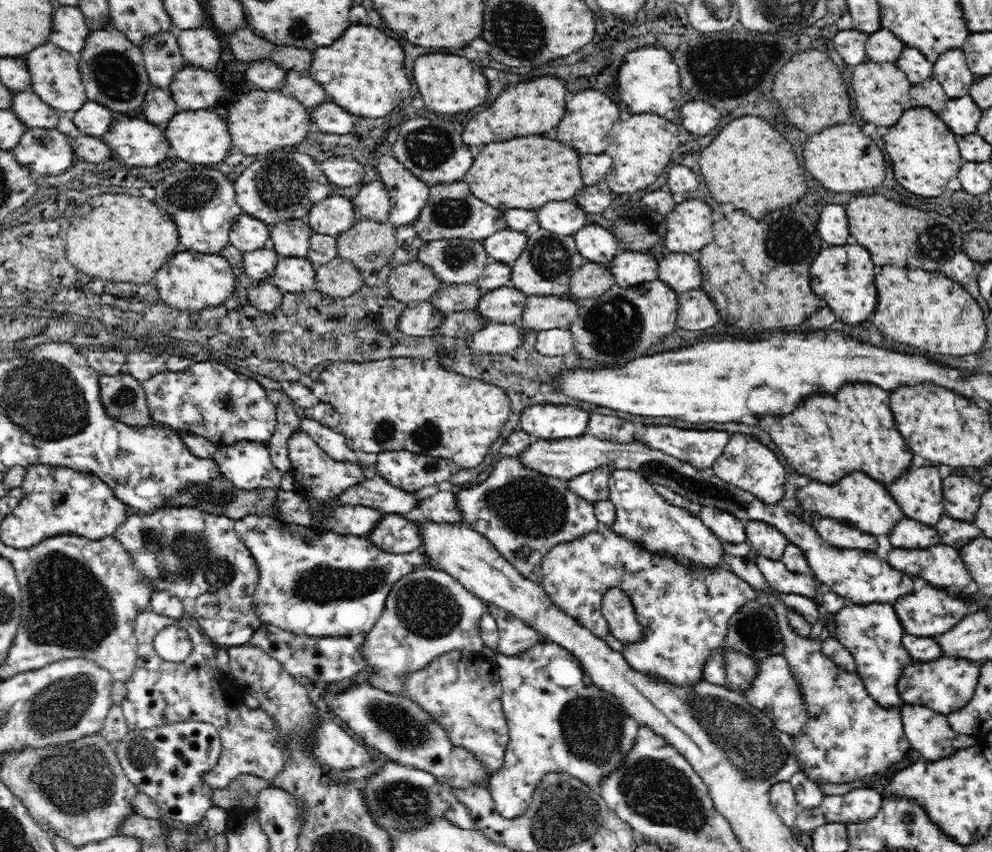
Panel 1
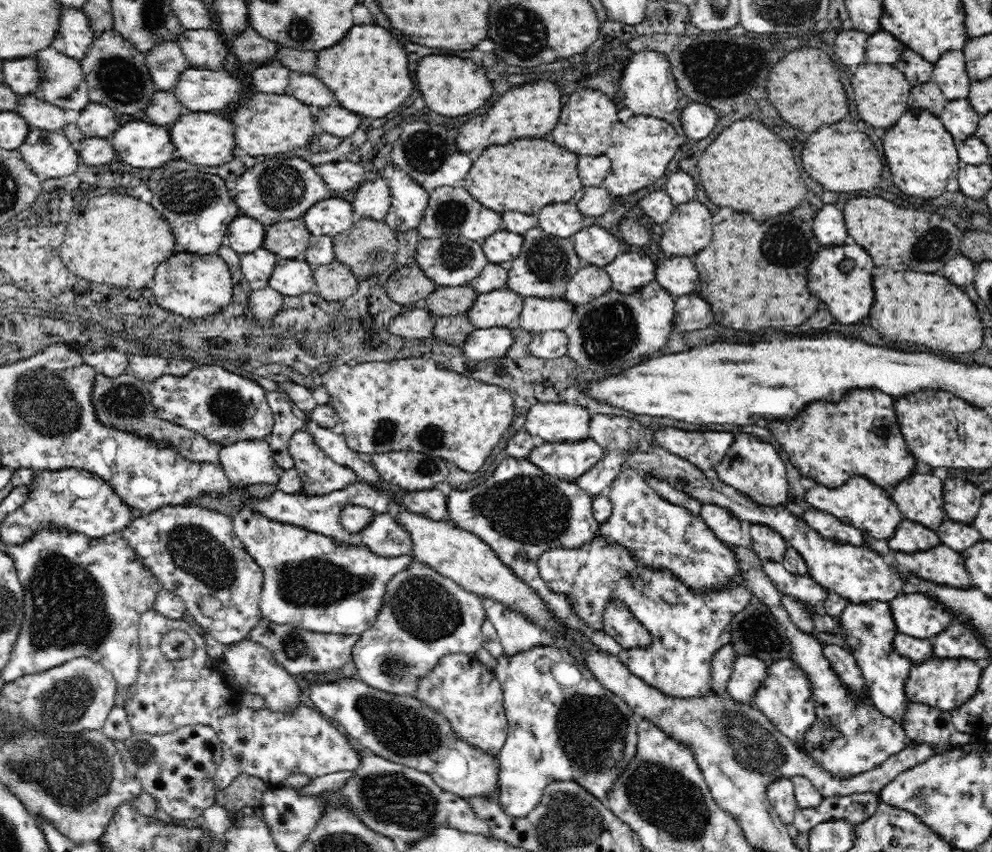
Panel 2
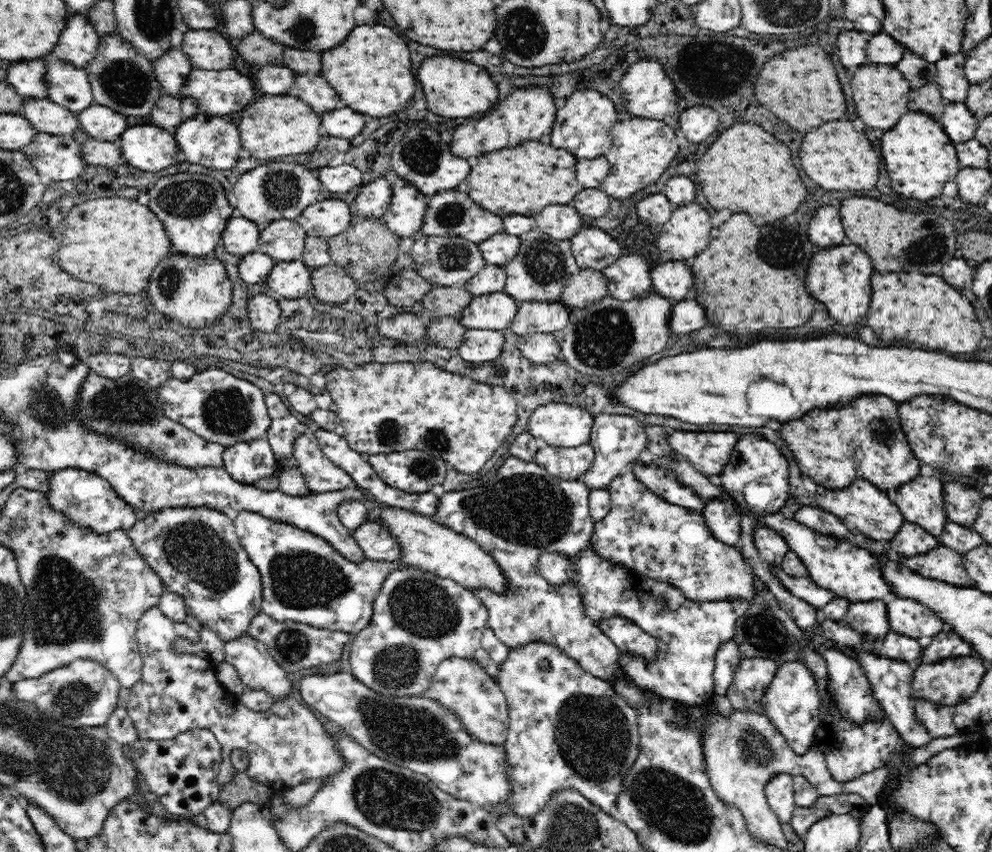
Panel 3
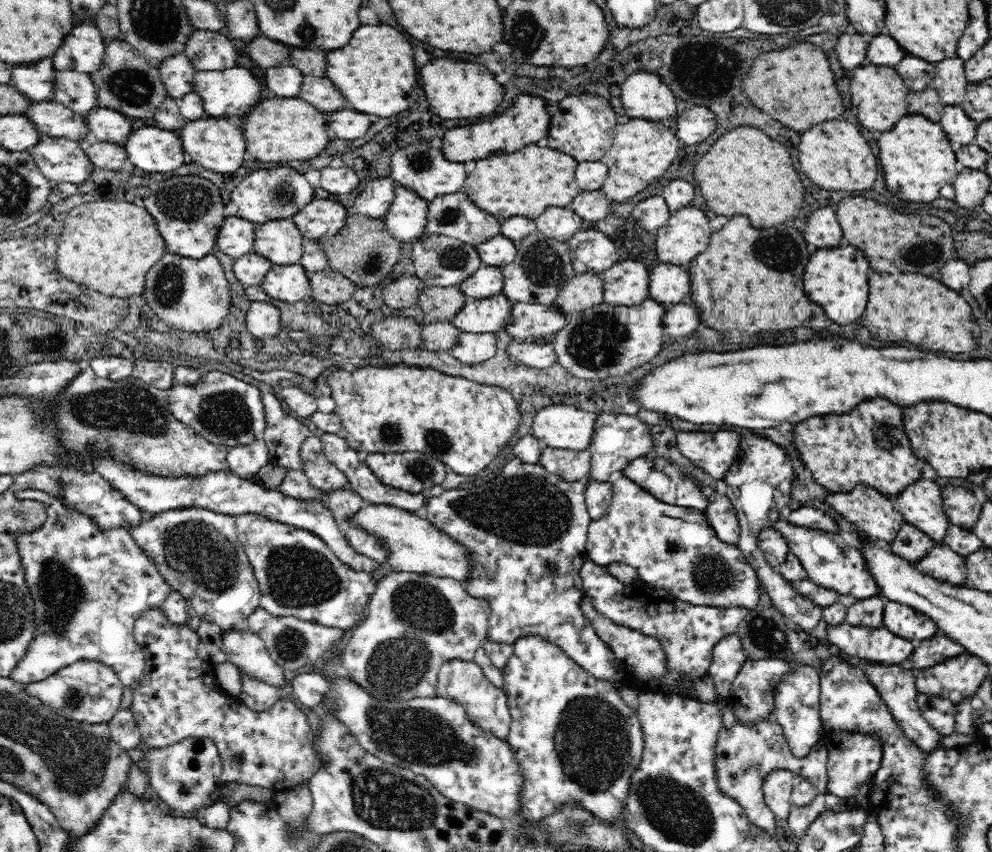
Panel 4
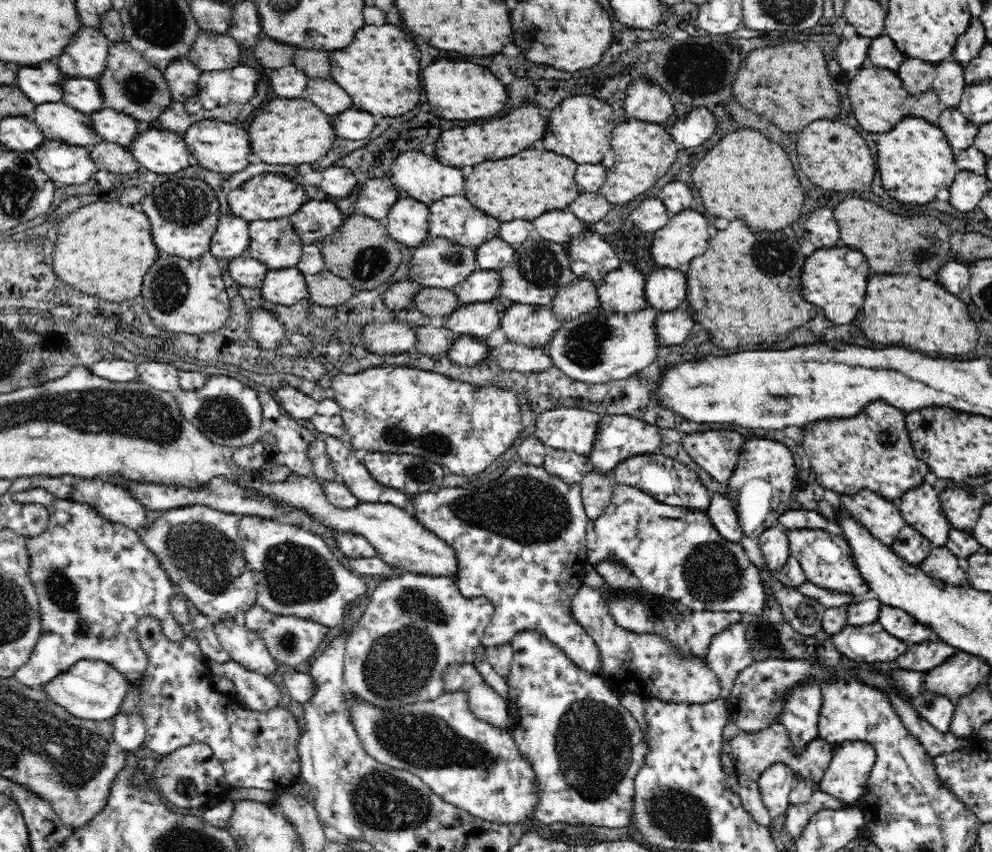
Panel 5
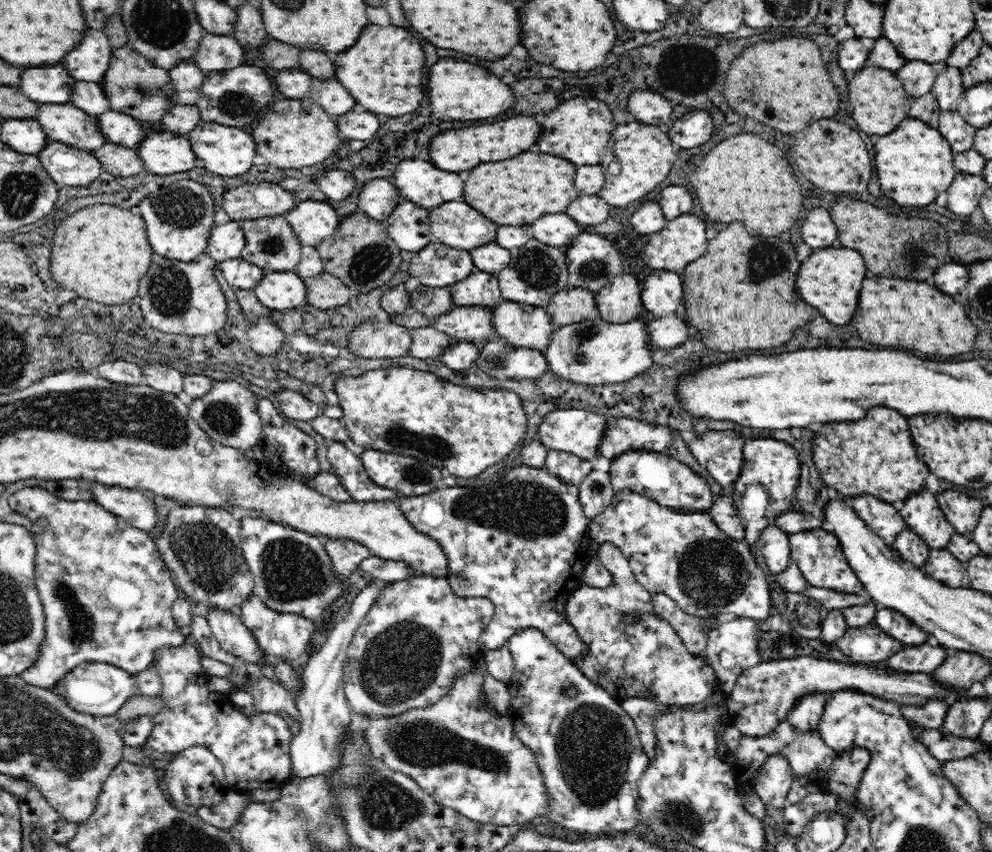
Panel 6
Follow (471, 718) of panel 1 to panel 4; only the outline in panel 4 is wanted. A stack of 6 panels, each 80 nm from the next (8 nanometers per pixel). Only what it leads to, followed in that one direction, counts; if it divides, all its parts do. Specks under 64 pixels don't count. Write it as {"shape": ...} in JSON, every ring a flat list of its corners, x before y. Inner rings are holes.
{"shape":[[452,659,445,662,437,674,436,693,444,699,452,699,452,701,460,703,469,720,475,726,479,726,481,730,485,730,485,732,498,738,507,738,512,715,509,711,506,694,486,678,480,666,474,661,466,662,464,659]]}

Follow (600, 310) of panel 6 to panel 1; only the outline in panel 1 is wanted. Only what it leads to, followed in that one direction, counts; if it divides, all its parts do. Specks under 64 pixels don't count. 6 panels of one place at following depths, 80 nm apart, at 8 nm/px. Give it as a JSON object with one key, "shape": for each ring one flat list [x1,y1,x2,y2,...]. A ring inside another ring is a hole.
{"shape":[[621,249,621,251,606,264,607,269,614,275,615,283,621,287,636,287,643,282,658,279,658,263,652,258,652,255,647,253,640,253,636,251,628,251]]}

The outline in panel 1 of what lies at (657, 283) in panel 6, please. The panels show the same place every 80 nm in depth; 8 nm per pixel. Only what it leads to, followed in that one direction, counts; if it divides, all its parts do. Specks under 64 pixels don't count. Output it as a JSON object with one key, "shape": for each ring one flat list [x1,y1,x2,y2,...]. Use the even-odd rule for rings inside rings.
{"shape":[[670,253,658,264,658,279,676,294,688,292,702,284,702,271,694,254]]}

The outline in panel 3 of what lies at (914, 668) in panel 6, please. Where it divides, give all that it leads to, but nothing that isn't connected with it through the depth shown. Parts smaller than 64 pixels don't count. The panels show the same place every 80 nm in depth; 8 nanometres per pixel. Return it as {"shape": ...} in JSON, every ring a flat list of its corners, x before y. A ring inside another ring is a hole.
{"shape":[[944,624,944,630,931,637,931,642,920,652,920,664,935,663,953,657,974,656,974,654,975,649,971,643,964,642,948,624]]}

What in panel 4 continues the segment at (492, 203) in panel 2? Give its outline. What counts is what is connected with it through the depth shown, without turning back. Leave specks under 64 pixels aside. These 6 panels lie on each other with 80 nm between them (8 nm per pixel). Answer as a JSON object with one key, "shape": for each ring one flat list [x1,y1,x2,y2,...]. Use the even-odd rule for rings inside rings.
{"shape":[[530,144,516,154,480,160,474,170,467,174,463,187,476,206,501,220,510,216,526,216,536,221,548,206,567,207,581,193,574,180,578,163,572,155,562,151]]}

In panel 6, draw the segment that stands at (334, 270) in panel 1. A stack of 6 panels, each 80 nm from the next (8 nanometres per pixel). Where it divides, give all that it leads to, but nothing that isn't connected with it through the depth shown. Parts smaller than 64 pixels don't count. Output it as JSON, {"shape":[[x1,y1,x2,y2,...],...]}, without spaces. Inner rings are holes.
{"shape":[[322,272,312,278,303,278,306,285,305,300,322,310,339,307,351,299,346,285,333,274]]}

